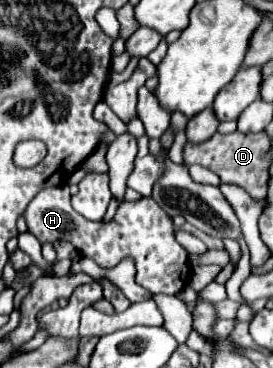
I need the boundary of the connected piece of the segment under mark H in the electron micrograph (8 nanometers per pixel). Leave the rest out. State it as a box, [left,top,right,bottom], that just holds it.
[24,185,190,293]

